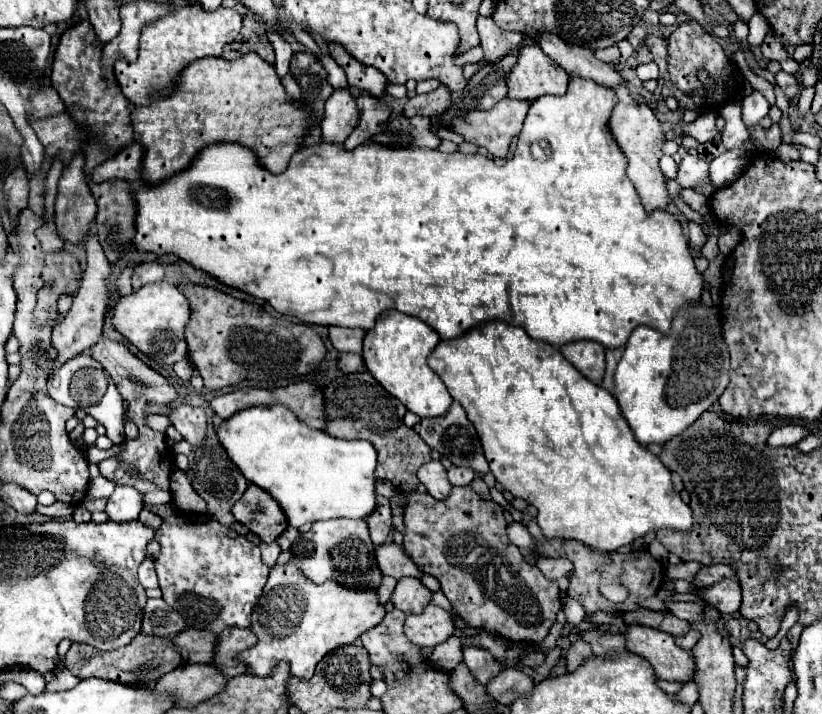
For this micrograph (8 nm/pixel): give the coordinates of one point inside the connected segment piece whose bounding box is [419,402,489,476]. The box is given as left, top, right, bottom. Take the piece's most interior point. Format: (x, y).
(452, 435)

